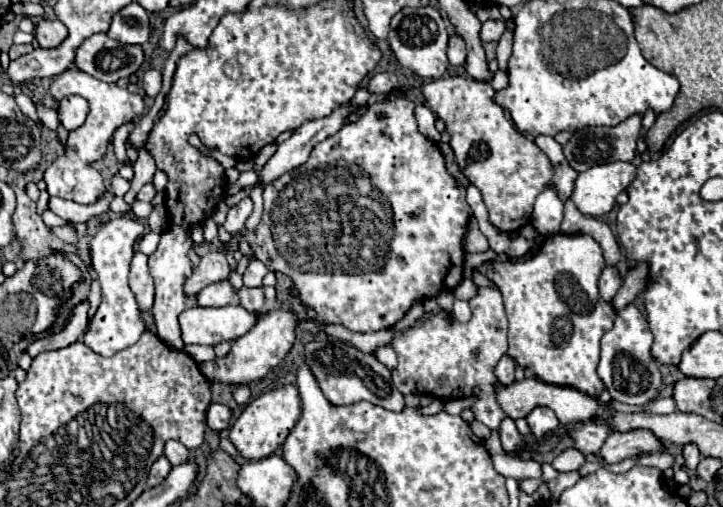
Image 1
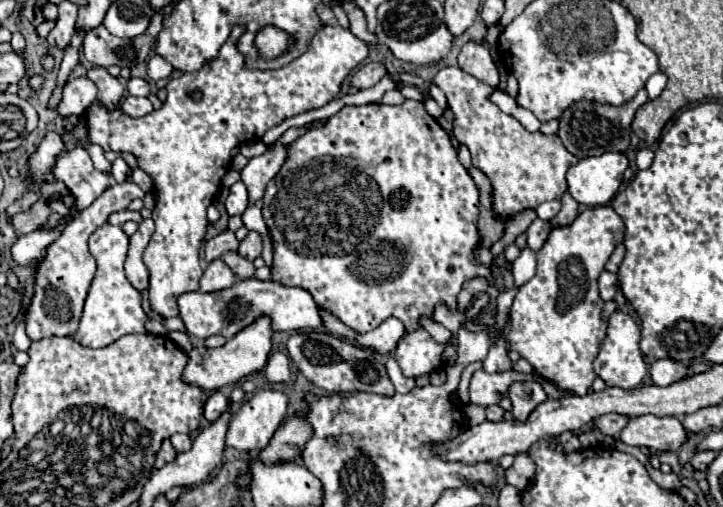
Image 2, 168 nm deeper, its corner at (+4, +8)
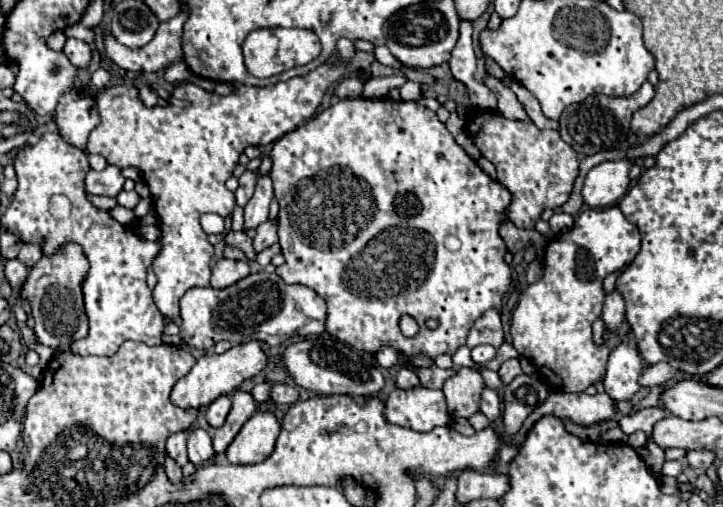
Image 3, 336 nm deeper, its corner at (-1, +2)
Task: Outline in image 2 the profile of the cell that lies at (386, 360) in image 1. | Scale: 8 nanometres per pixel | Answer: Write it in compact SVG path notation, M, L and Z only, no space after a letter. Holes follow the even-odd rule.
M388 358L388 360L386 360L386 370L388 370L388 376L390 376L396 392L406 394L406 392L410 392L410 390L416 386L416 382L414 382L412 378L406 378L406 376L400 372L400 368L398 368L398 364L396 364L394 358Z

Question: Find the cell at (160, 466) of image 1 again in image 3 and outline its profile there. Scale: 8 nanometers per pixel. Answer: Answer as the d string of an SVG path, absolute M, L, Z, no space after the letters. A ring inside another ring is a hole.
M177 432L177 434L173 434L173 436L167 438L167 446L165 446L165 454L171 460L175 460L175 464L179 468L183 468L189 462L185 442L187 442L187 432Z

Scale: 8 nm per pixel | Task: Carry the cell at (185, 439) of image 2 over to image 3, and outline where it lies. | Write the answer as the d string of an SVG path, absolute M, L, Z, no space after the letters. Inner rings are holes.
M201 428L189 430L187 450L189 450L189 460L195 466L201 466L203 462L209 462L215 458L213 446L211 446L211 434L207 430L201 430Z

